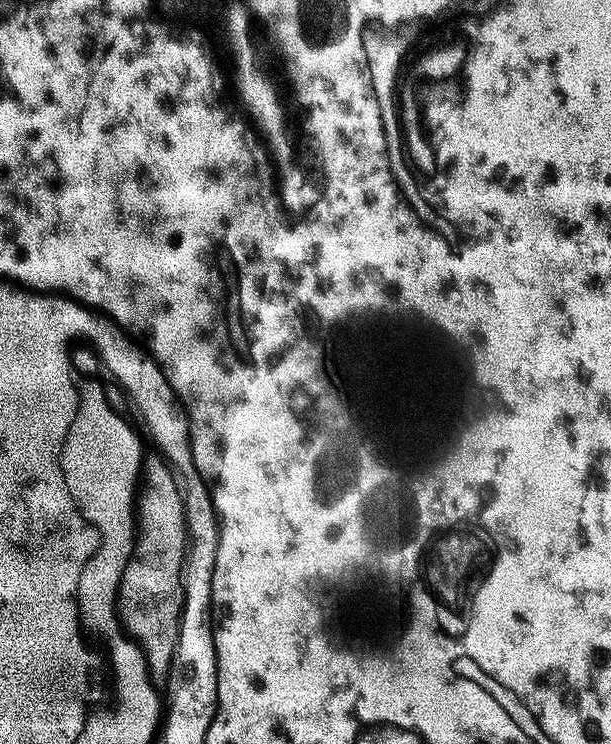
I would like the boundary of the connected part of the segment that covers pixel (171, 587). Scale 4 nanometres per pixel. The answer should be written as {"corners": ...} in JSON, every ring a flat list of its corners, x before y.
{"corners":[[155,454,149,460,147,457,146,464,146,480,148,476,149,488,145,492,143,489,138,500,138,535,132,545,132,557,128,559,128,565,120,579,120,588,116,591,116,614,121,629,136,641,141,652,145,652,148,656,168,656,168,668,176,672,178,660,176,660,175,652,179,641,176,608,180,608,180,591,186,587,185,577,182,575,186,568,184,498,173,469,166,463,164,456]]}

